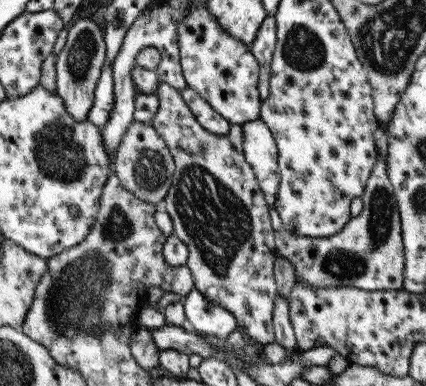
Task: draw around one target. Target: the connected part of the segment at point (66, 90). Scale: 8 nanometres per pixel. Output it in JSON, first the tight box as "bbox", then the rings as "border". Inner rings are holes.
{"bbox":[55,18,105,123],"border":[[[79,18],[76,20],[70,26],[64,46],[58,52],[57,59],[55,60],[55,91],[62,99],[66,112],[78,123],[87,119],[87,114],[93,103],[93,92],[105,58],[105,43],[103,42],[100,28],[90,19]]]}

